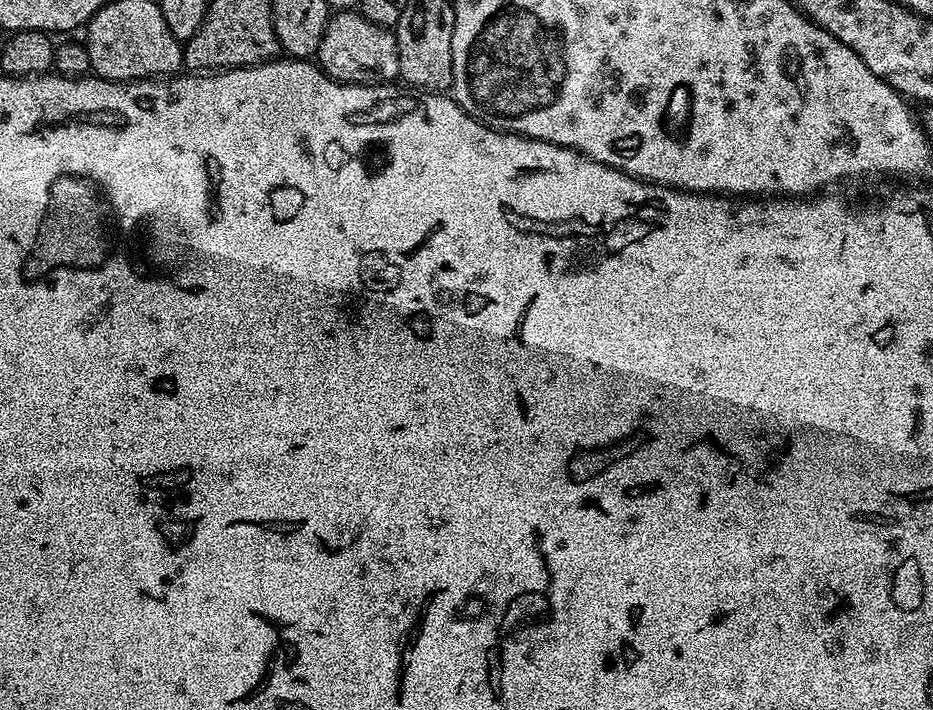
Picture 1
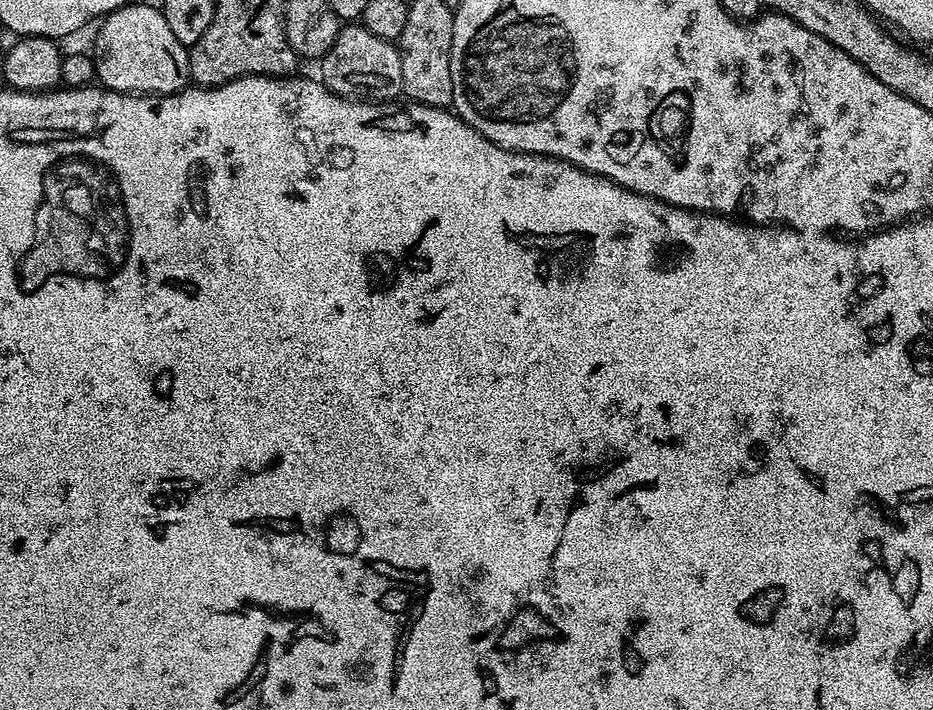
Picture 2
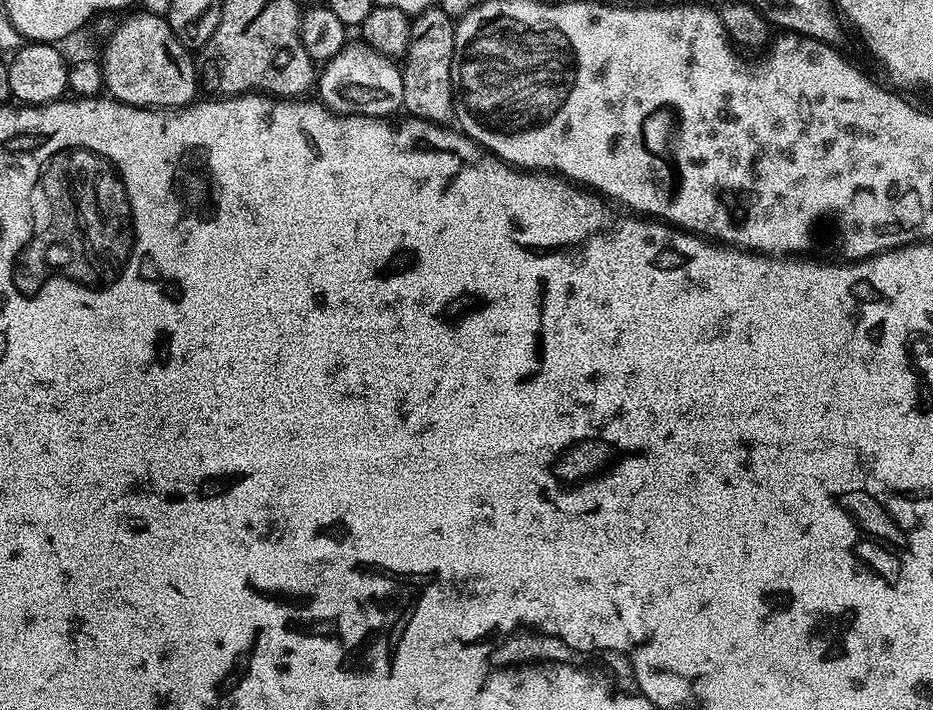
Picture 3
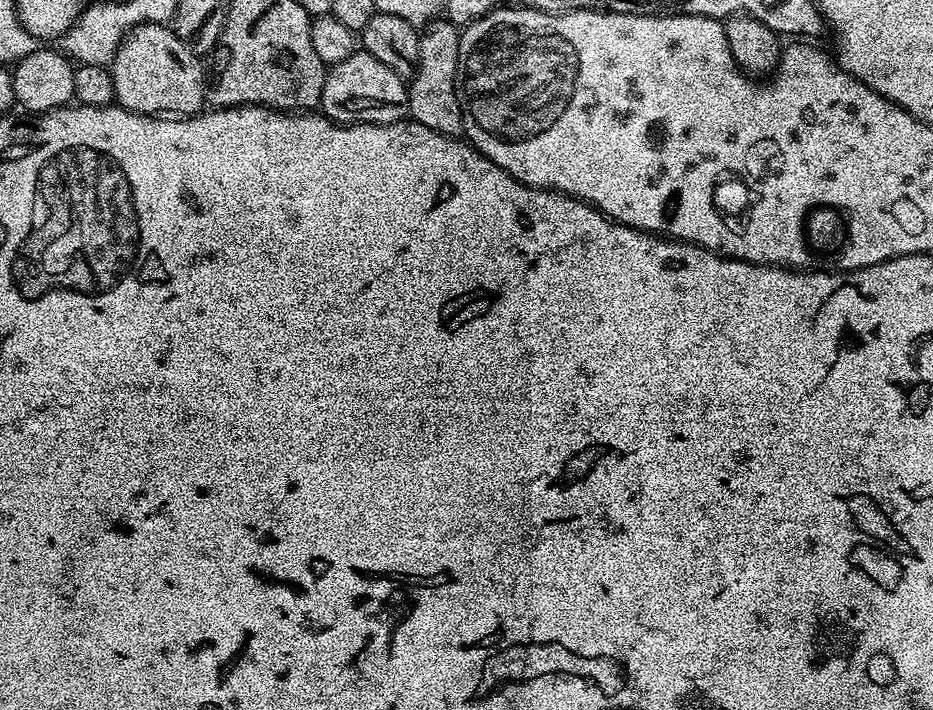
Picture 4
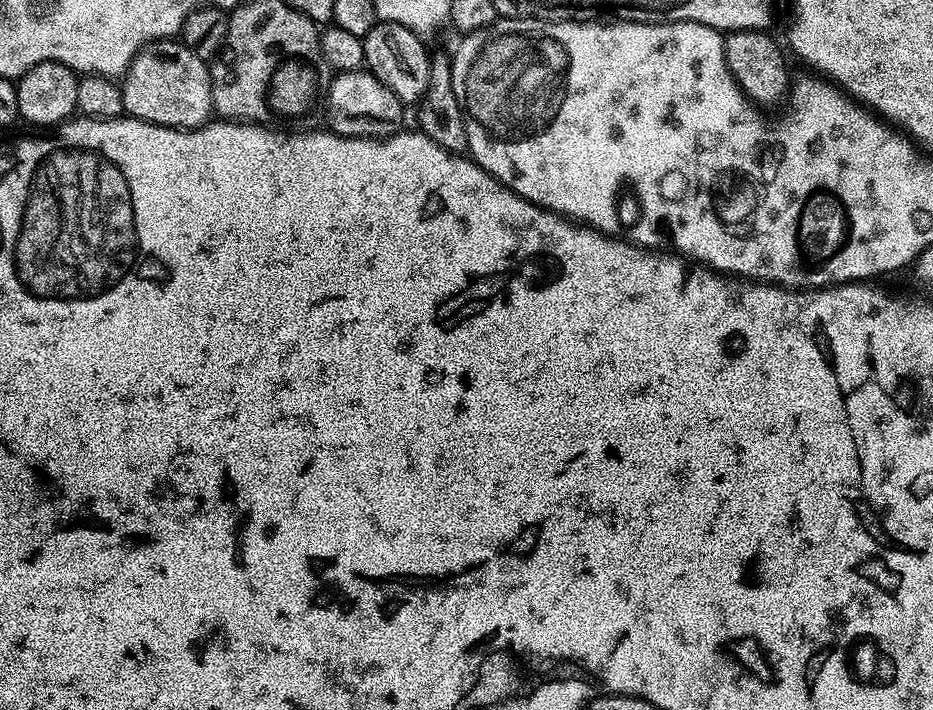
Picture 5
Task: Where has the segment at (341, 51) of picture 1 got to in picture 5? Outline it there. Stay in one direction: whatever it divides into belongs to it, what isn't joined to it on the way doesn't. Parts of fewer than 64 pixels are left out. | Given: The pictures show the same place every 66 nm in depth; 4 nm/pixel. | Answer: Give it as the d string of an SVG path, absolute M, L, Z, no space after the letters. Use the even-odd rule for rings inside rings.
M367 70L337 72L328 88L326 105L332 117L327 127L337 136L367 136L369 138L387 138L401 131L404 120L405 101L396 97L394 90Z

